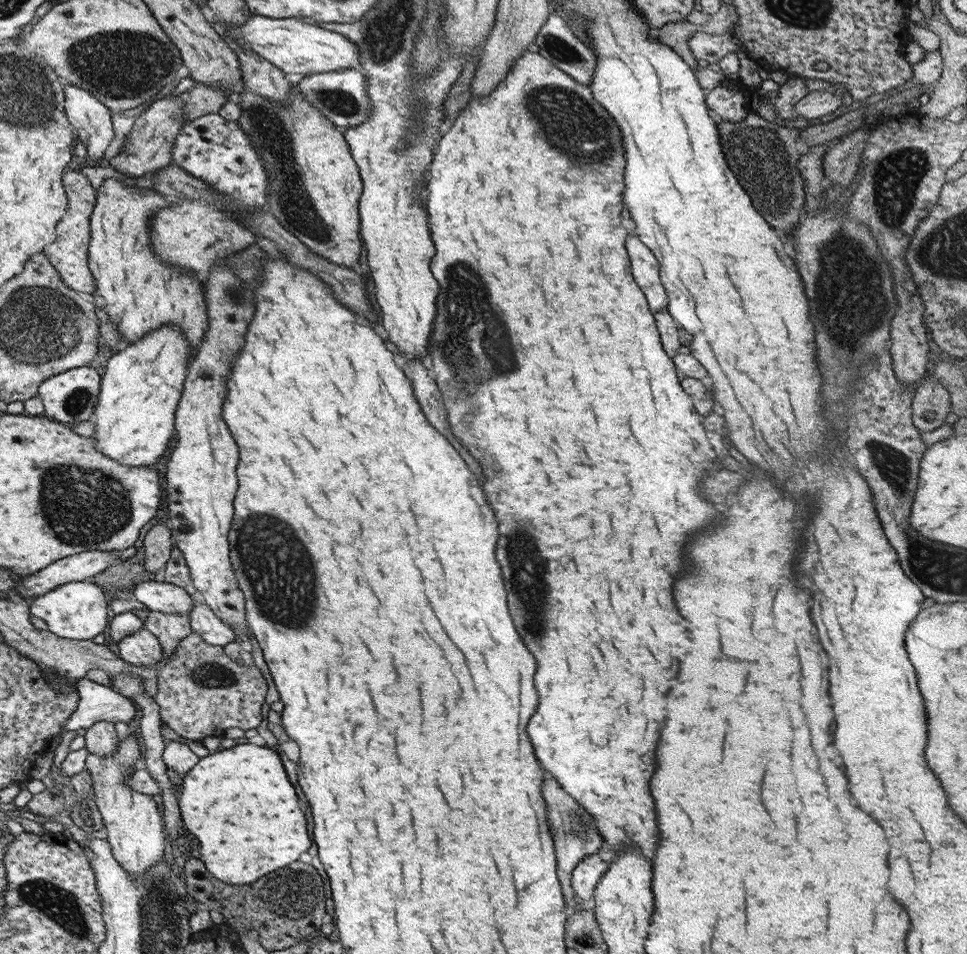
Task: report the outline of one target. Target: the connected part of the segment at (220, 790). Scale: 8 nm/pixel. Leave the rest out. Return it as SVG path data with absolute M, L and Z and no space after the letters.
M237 744L224 752L202 757L188 774L183 775L179 811L186 828L198 838L200 860L206 870L226 884L252 884L268 872L298 860L300 854L312 846L306 816L298 806L296 788L288 782L278 754L256 744Z

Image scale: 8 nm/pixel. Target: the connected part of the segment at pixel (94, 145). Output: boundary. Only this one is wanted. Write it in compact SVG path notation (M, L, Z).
M63 84L63 92L64 110L77 142L84 144L87 156L98 162L114 140L111 110L84 88Z

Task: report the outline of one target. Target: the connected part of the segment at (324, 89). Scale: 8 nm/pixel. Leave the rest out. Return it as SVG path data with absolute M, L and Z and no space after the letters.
M360 68L340 69L332 72L308 73L300 80L298 90L312 102L315 110L338 128L358 125L371 114L370 98L366 94L366 76Z

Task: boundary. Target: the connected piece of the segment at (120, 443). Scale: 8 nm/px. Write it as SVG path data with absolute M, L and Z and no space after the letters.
M174 324L162 326L162 328L158 328L158 330L150 332L150 334L146 334L144 338L140 338L140 340L136 340L136 342L132 342L132 344L128 344L126 347L118 347L118 352L112 355L109 359L106 371L101 377L100 395L98 395L98 403L96 403L96 407L94 407L94 414L92 416L92 419L96 422L96 425L94 425L94 433L92 433L92 436L90 437L94 440L94 442L96 442L94 443L96 450L98 450L98 452L102 452L104 456L108 456L109 460L114 460L115 462L118 462L118 464L122 464L124 466L155 467L162 454L164 454L166 448L168 448L170 436L172 436L172 432L174 432L175 412L180 397L182 396L182 391L184 390L184 381L191 358L193 357L190 356L190 346L188 346L188 342L186 342L186 336L184 336L184 334L182 334L182 330L180 330L178 326L174 326Z

